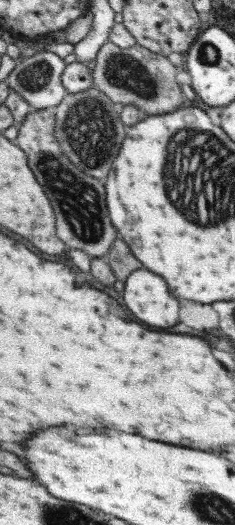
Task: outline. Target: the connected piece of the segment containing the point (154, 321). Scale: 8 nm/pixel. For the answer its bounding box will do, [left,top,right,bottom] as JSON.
[123,268,179,328]

